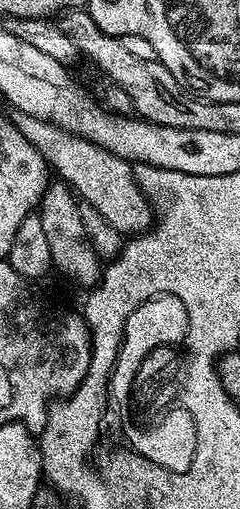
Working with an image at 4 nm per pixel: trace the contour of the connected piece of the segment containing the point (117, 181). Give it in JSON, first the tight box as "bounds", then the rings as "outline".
{"bounds":[17,112,154,235],"outline":[[[17,112],[18,131],[47,159],[59,180],[65,181],[85,206],[89,205],[106,224],[120,233],[143,235],[153,228],[154,206],[136,182],[133,162],[98,147],[85,137],[75,137],[54,123]]]}

